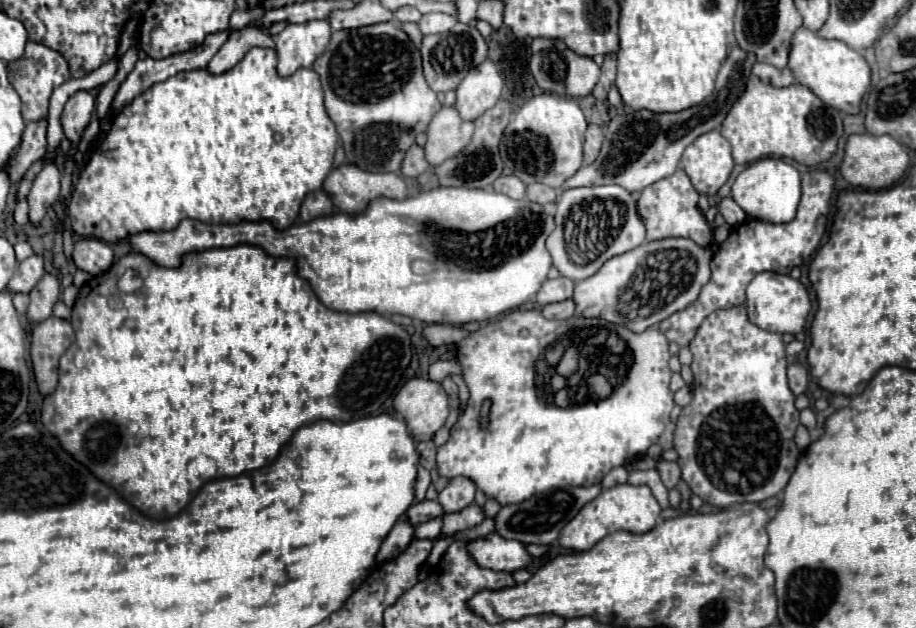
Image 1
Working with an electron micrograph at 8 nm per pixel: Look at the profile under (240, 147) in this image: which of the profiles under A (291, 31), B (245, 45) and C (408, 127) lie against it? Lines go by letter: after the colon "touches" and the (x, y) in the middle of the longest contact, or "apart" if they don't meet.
A: touches (291, 73)
B: touches (240, 60)
C: touches (324, 105)

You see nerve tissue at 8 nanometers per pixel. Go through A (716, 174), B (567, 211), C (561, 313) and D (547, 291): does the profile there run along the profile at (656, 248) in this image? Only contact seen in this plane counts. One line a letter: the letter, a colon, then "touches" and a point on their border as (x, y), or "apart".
A: apart
B: touches (609, 260)
C: touches (574, 306)
D: touches (573, 290)

